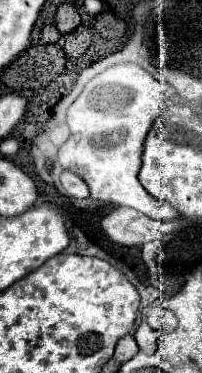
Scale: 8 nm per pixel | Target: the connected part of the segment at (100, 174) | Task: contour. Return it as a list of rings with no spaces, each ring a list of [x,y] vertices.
[[[114,64],[96,74],[82,94],[68,108],[70,140],[60,148],[62,168],[78,174],[90,188],[94,200],[134,208],[154,220],[176,220],[180,214],[154,196],[148,196],[138,182],[142,148],[156,116],[166,108],[164,82],[156,80],[138,64]]]

